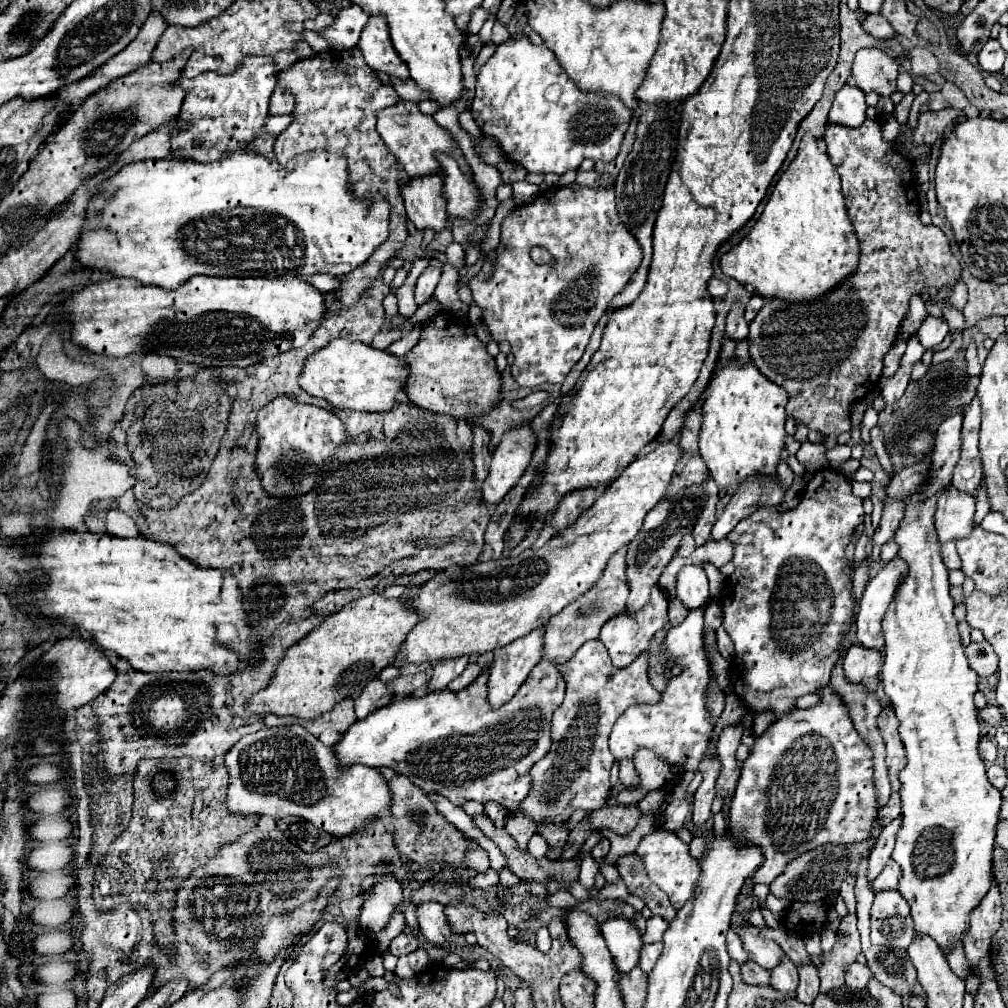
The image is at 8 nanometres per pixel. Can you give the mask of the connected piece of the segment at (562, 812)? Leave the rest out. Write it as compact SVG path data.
M586 641L572 659L560 667L566 681L564 703L554 711L550 721L552 747L550 753L532 769L532 787L514 815L530 817L536 827L546 823L562 825L578 809L594 811L606 805L610 793L610 767L614 757L608 749L608 735L616 719L632 703L656 703L658 691L648 679L648 653L642 653L634 663L616 669L610 663L602 641Z

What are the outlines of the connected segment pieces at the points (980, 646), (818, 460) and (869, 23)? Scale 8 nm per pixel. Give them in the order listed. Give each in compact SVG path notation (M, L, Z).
M988 641L970 643L966 647L966 659L968 659L970 667L980 677L988 677L988 675L996 673L996 669L998 669L998 657L996 657L996 653L994 653L994 649L990 647Z
M806 441L798 449L796 459L802 463L802 467L806 471L816 471L826 465L826 449L824 449L824 445L816 445L816 443Z
M866 13L862 19L860 19L860 25L866 33L874 35L874 37L894 37L894 29L892 25L882 17L882 15L874 15L874 13Z

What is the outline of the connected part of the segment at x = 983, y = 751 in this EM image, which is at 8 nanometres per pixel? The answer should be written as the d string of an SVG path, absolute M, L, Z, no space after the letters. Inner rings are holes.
M982 739L980 741L980 755L986 763L992 763L996 759L996 743L988 741L988 739Z

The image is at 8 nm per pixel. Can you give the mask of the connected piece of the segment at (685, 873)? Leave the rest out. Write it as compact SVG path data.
M654 829L652 833L642 837L634 855L642 861L648 879L670 897L670 901L676 909L682 909L682 905L686 905L686 901L690 901L690 897L694 897L694 889L696 889L698 877L700 877L700 863L698 863L698 859L694 859L690 855L688 845L682 843L676 833Z

